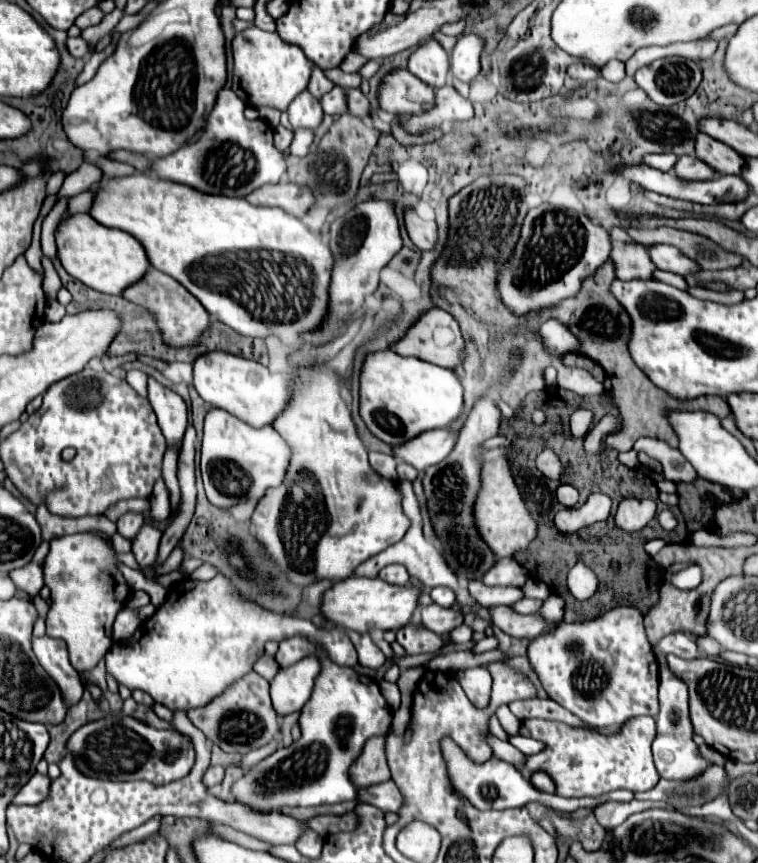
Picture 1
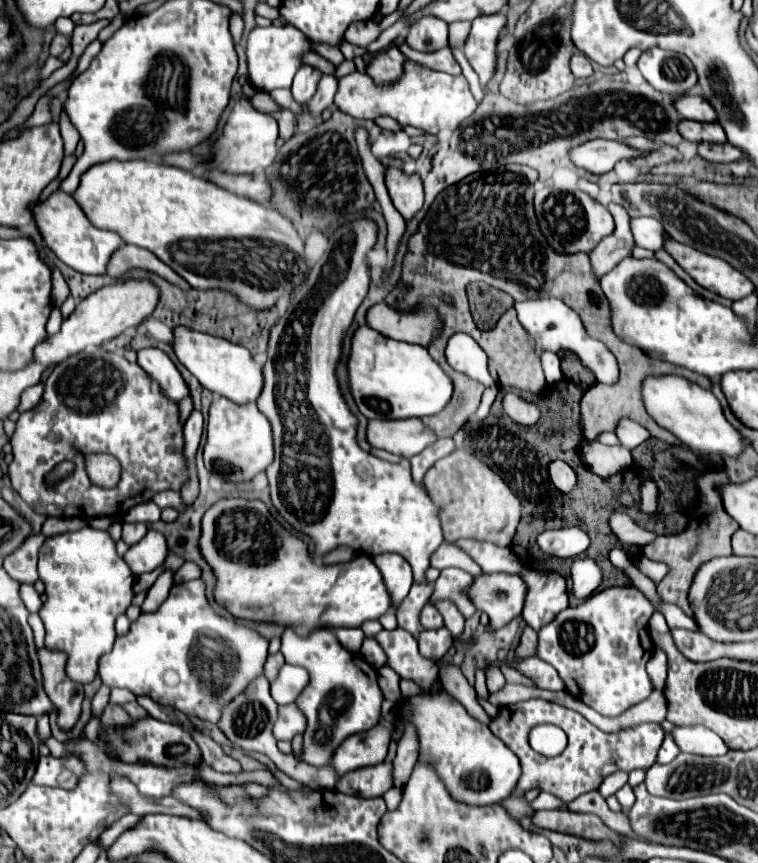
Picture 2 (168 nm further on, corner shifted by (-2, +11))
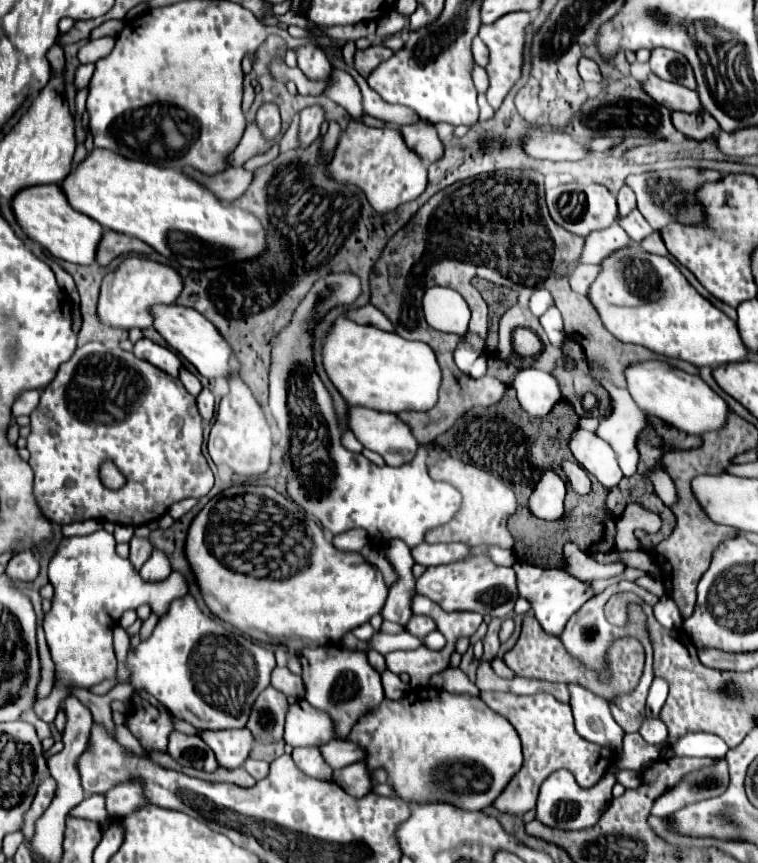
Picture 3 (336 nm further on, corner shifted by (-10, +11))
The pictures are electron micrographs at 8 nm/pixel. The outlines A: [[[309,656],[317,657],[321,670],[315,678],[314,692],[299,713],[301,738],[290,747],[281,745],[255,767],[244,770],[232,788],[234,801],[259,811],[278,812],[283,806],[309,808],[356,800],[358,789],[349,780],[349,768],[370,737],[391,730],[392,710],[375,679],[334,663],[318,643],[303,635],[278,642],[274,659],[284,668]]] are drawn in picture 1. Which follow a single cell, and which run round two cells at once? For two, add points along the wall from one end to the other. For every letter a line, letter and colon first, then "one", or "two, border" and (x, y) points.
A: one

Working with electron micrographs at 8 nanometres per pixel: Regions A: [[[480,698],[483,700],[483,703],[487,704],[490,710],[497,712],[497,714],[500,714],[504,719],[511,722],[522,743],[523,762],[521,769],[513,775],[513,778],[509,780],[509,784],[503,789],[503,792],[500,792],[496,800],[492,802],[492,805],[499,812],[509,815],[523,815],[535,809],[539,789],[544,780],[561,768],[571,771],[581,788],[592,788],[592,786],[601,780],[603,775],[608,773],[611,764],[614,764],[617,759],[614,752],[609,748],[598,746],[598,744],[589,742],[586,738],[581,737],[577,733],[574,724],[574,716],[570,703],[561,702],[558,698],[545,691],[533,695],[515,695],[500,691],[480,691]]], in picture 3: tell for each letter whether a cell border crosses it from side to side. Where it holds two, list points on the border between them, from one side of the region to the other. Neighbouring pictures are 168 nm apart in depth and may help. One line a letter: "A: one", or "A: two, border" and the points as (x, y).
A: one

